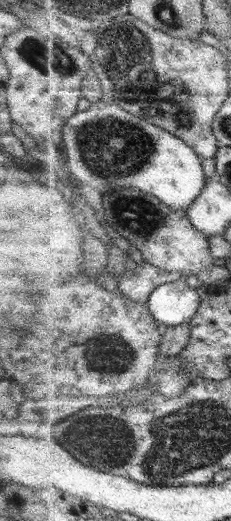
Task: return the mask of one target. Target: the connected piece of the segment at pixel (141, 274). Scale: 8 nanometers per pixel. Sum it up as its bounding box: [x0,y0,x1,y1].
[118,261,179,304]

